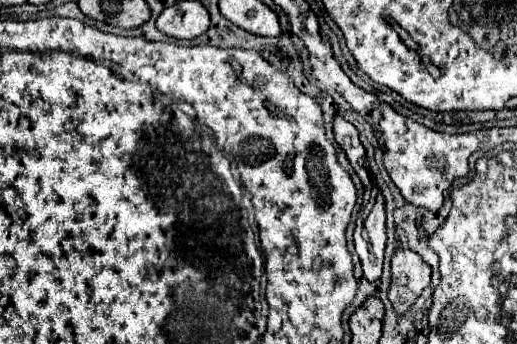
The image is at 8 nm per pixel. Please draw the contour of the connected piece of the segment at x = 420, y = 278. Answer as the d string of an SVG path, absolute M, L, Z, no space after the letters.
M398 248L392 256L392 284L388 290L388 298L394 306L396 314L404 314L410 310L414 300L422 294L426 286L430 286L432 268L410 248Z

